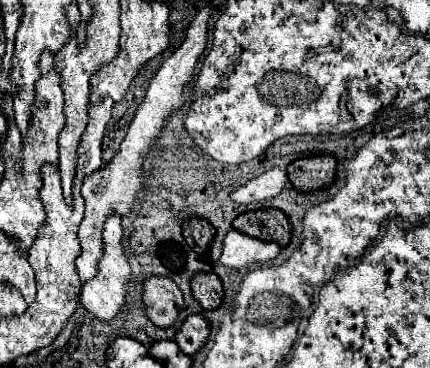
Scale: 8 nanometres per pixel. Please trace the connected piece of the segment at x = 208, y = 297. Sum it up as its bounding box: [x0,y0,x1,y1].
[191,272,223,310]

